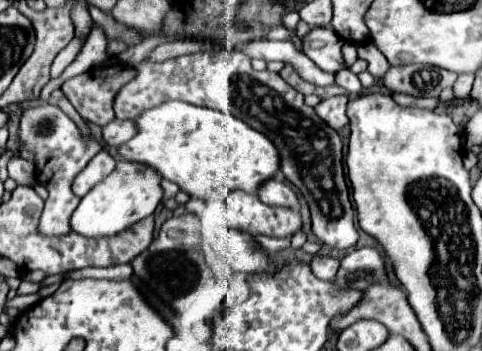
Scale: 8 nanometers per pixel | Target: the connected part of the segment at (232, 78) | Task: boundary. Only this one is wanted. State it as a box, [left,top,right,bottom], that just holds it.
[115,49,357,249]

